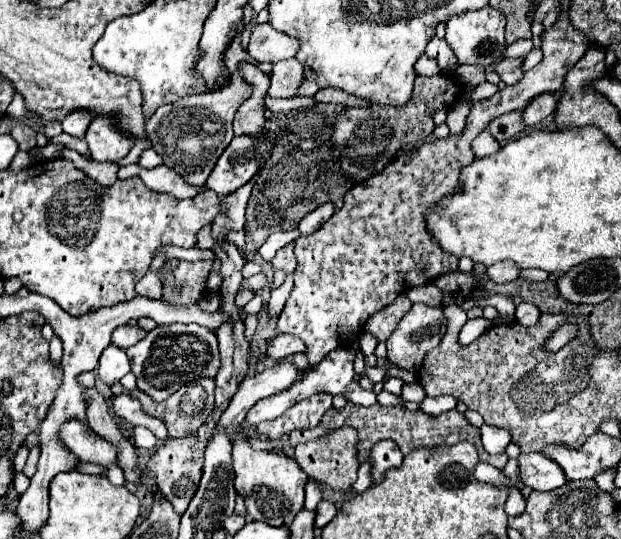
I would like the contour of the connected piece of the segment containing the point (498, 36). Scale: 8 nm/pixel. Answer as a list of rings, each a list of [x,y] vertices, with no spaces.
[[[482,8],[482,10],[470,10],[458,16],[452,16],[446,22],[446,42],[450,44],[452,52],[458,58],[458,64],[476,64],[476,66],[490,66],[498,62],[506,50],[504,42],[504,26],[506,18],[496,8]]]

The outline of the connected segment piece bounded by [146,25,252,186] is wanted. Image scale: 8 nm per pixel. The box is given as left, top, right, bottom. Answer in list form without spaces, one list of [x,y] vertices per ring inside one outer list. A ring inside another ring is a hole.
[[[241,25],[225,52],[225,64],[232,75],[228,86],[224,86],[218,92],[186,96],[178,102],[160,106],[154,112],[154,116],[146,122],[146,132],[148,132],[148,140],[152,142],[152,148],[164,158],[164,164],[168,164],[168,168],[176,170],[188,184],[202,186],[206,182],[206,176],[212,172],[218,156],[234,138],[232,118],[234,118],[236,110],[240,108],[240,104],[244,100],[248,100],[252,96],[252,86],[238,74],[237,68],[238,63],[246,61],[250,56],[241,48],[243,30]]]

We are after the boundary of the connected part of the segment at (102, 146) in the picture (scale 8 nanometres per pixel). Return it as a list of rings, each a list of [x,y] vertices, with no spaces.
[[[110,116],[94,118],[84,140],[88,144],[90,158],[96,162],[118,162],[136,142],[130,140],[130,136],[122,136],[122,132],[114,132],[114,120],[110,120]]]

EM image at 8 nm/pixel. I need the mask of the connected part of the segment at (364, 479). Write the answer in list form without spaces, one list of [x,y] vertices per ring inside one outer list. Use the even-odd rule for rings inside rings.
[[[367,459],[360,464],[357,479],[352,486],[352,489],[357,493],[362,493],[368,489],[372,484],[372,477],[370,476],[370,462]]]

